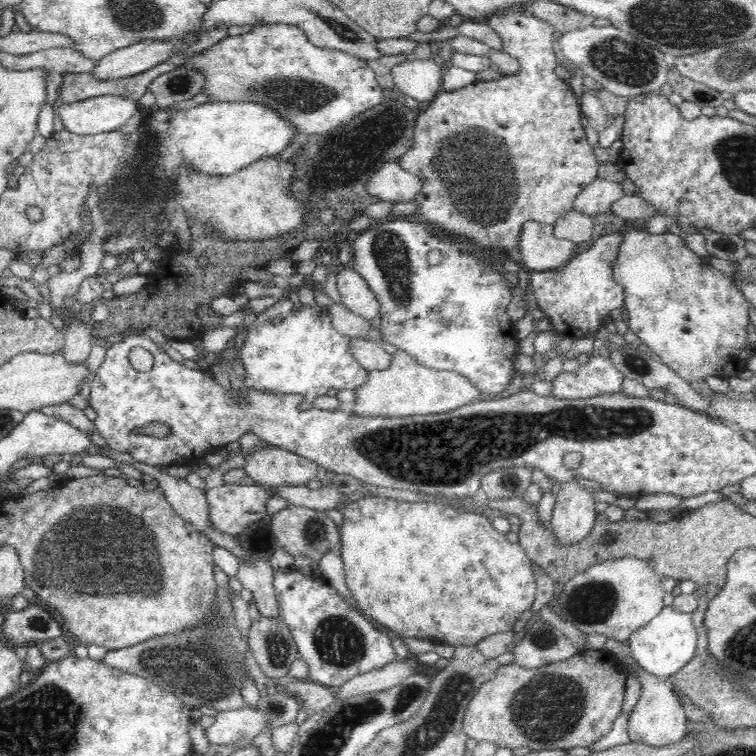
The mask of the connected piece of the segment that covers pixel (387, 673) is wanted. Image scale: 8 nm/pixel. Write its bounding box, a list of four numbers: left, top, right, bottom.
[334,658,419,700]

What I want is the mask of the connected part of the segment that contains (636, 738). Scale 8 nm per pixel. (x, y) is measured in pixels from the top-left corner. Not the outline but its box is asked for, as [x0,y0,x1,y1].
[603,638,689,749]

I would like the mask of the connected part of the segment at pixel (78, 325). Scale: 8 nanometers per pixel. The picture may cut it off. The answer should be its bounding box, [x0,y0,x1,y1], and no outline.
[60,318,94,364]

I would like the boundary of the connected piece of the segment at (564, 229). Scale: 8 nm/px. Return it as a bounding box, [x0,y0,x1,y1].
[553,209,595,247]

